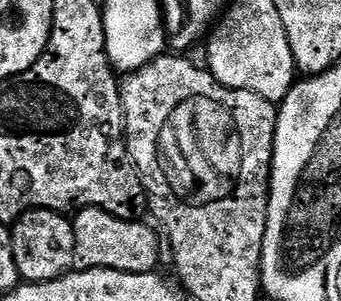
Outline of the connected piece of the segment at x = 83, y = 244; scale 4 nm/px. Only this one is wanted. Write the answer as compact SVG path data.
M84 207L75 214L76 222L72 225L72 241L76 244L74 261L81 270L112 269L115 273L150 273L157 268L156 260L160 257L160 249L156 246L156 237L144 225L139 225L136 219L114 217L95 207Z

